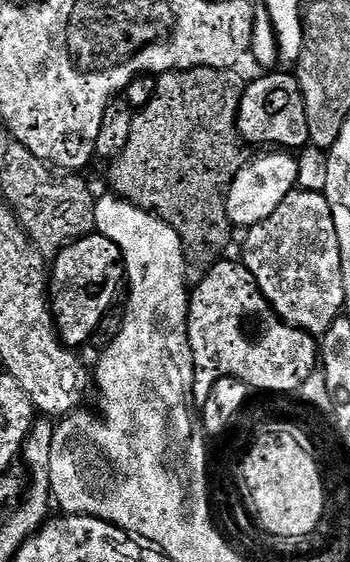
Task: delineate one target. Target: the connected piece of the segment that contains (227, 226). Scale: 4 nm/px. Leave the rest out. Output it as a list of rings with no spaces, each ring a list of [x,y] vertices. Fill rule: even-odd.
[[[236,67],[177,69],[175,73],[159,74],[150,103],[132,118],[130,143],[126,143],[122,155],[111,162],[111,192],[174,227],[184,252],[184,280],[192,287],[202,283],[209,269],[227,254],[224,252],[231,246],[233,224],[226,211],[226,199],[230,183],[246,161],[245,146],[236,125],[246,84],[246,77],[240,71]]]

